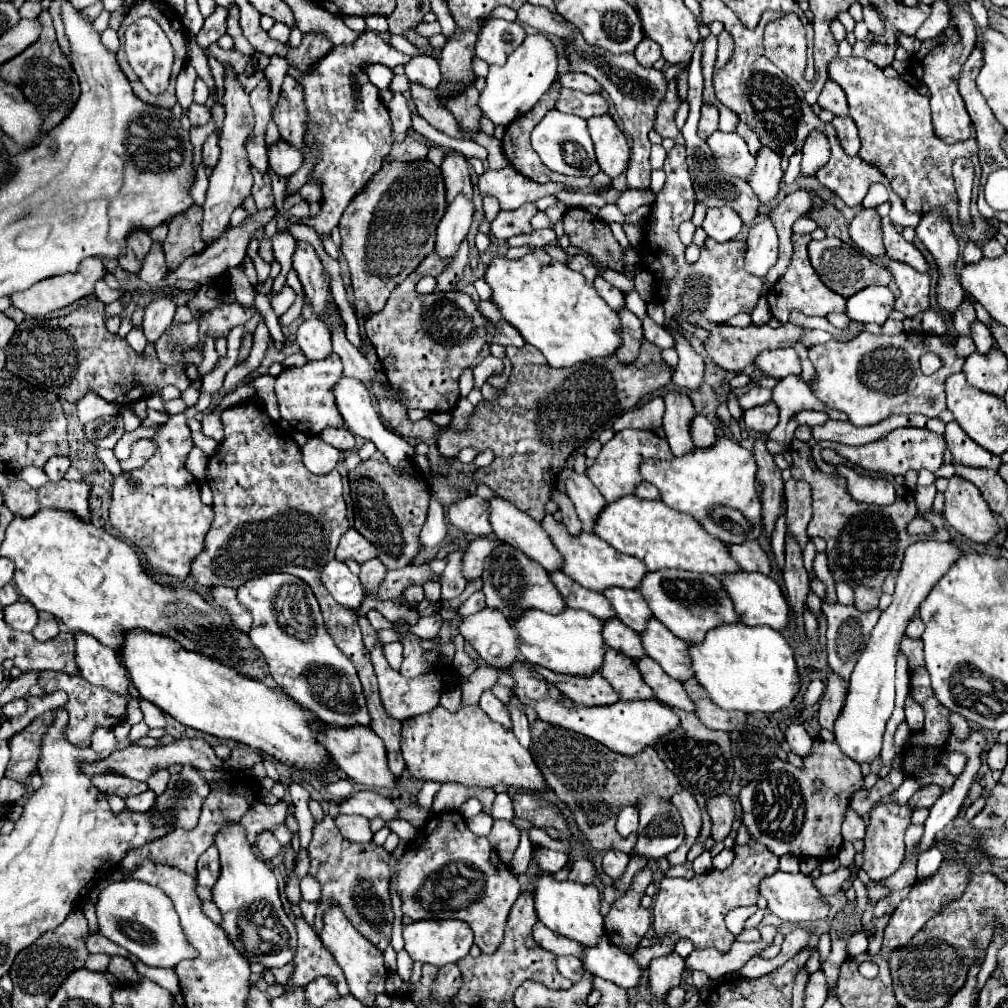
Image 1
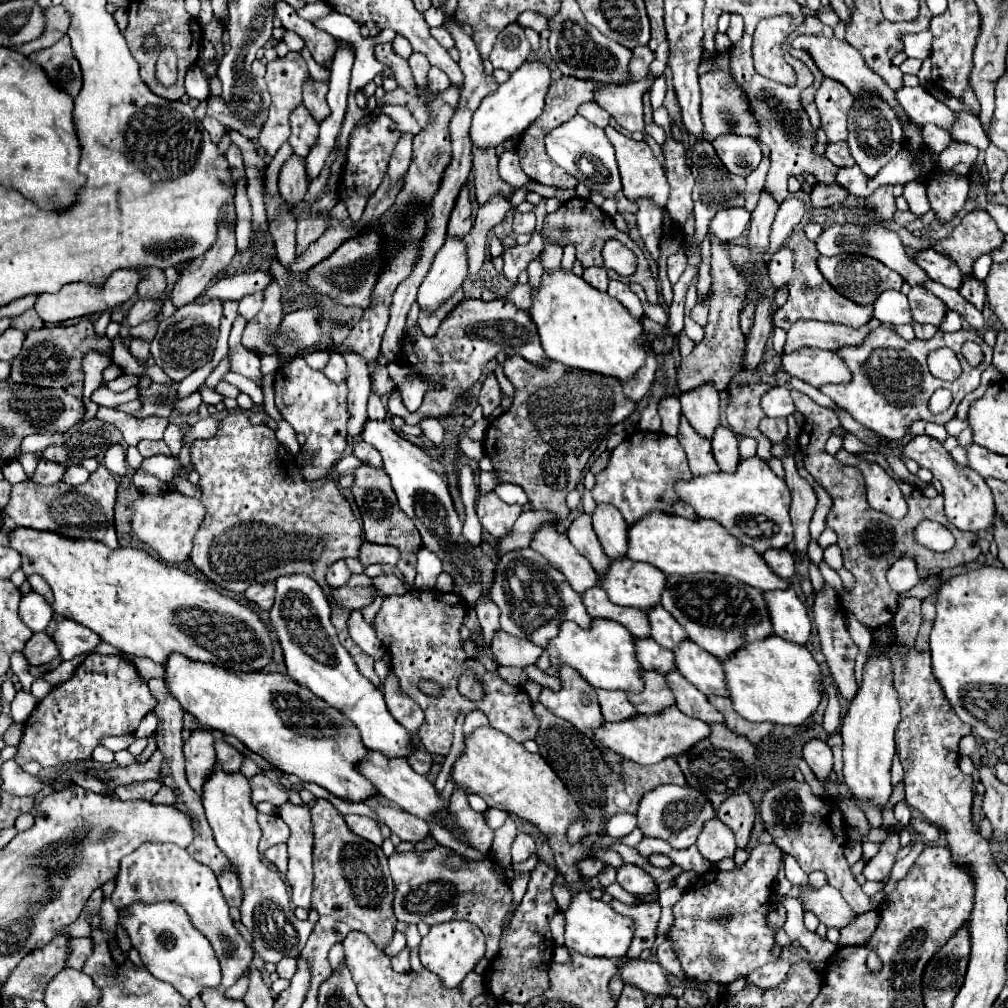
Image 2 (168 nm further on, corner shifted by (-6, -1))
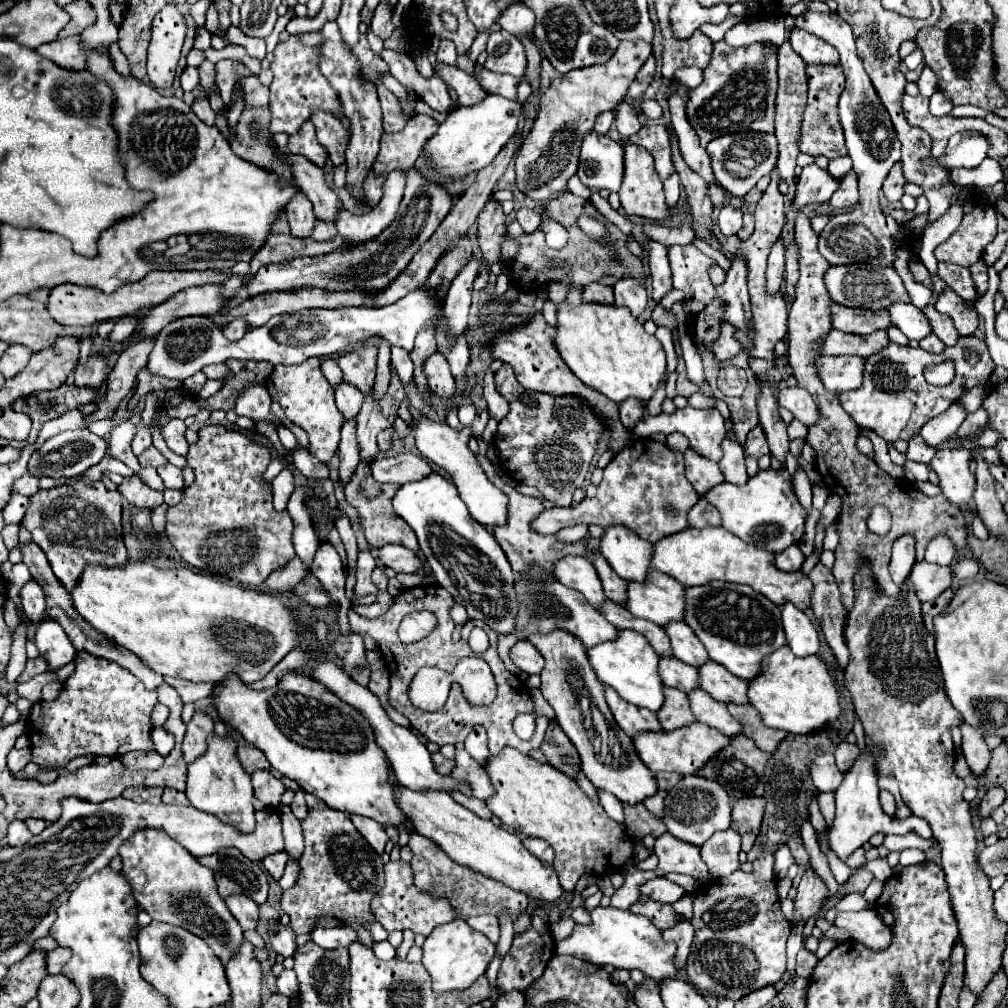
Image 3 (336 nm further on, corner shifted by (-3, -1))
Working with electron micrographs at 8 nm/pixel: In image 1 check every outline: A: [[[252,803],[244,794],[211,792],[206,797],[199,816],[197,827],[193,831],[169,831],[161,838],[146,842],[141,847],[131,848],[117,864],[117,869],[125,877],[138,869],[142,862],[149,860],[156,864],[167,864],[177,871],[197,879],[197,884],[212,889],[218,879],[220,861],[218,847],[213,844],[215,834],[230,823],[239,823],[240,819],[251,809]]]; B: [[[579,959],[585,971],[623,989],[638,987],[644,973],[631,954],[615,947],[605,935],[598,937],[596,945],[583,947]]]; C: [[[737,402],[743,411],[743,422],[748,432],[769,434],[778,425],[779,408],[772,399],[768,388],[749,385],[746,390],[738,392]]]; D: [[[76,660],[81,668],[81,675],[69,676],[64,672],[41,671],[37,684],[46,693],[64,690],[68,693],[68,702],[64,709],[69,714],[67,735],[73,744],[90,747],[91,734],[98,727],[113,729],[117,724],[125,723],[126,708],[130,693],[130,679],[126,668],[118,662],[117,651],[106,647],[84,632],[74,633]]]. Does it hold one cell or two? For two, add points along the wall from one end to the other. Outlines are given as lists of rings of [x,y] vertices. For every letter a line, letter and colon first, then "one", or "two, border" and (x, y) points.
A: two, border (212, 844), (196, 860), (197, 878)
B: one
C: two, border (771, 399), (757, 405), (743, 411)
D: two, border (80, 675), (91, 683), (128, 699)

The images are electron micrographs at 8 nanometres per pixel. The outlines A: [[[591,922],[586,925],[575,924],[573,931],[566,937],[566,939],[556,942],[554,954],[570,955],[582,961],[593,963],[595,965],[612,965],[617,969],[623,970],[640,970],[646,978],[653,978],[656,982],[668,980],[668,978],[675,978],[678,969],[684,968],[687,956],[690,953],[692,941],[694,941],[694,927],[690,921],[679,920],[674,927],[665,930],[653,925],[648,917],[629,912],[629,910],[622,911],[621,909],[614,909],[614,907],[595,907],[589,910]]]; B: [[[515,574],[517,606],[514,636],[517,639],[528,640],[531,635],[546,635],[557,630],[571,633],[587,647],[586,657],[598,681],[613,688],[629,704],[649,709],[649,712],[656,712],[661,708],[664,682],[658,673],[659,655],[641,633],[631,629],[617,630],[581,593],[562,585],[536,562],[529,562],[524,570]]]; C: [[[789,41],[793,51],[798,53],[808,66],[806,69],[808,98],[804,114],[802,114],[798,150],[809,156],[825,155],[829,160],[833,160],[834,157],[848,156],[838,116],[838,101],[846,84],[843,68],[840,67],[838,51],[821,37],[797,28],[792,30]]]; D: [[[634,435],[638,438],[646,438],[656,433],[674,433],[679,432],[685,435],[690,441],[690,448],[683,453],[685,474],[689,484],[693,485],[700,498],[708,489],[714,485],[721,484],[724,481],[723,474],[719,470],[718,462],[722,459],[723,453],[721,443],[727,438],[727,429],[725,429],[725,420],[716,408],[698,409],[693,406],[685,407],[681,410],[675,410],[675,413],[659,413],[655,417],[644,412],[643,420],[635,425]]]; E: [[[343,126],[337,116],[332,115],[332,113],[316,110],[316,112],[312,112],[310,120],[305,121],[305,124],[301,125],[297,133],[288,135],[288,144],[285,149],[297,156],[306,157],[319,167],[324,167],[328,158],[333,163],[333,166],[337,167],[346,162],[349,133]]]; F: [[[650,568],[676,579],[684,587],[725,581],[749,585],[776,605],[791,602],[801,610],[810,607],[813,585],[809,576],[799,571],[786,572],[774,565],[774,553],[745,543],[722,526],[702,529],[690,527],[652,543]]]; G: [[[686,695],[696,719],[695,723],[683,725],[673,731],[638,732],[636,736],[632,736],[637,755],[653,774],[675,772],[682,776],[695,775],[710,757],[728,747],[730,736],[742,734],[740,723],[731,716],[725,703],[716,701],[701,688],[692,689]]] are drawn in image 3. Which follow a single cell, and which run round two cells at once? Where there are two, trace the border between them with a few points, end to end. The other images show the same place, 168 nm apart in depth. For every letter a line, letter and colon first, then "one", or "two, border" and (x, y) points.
A: two, border (662, 930), (661, 937), (675, 947), (671, 961), (678, 968)
B: two, border (618, 630), (614, 638), (587, 647)
C: two, border (808, 66), (810, 64), (832, 64), (839, 66)
D: two, border (690, 448), (704, 456), (717, 462)
E: two, border (310, 120), (315, 129), (315, 136), (327, 152), (328, 157)
F: one
G: two, border (696, 722), (702, 722), (729, 736)

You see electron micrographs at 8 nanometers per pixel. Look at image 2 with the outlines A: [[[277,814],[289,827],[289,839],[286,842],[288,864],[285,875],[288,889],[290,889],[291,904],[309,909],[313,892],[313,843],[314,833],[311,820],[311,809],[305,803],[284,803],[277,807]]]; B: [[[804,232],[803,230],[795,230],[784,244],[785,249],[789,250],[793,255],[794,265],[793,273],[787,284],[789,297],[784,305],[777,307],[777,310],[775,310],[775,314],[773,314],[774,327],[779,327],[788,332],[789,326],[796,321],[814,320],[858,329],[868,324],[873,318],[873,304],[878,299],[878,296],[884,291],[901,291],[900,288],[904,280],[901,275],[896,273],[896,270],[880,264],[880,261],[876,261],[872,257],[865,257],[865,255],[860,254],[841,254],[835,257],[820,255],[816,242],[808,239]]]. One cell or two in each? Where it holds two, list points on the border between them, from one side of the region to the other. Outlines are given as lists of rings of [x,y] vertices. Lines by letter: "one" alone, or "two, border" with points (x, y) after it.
A: one
B: two, border (820, 255), (816, 260), (817, 269), (836, 291), (858, 304), (872, 305)

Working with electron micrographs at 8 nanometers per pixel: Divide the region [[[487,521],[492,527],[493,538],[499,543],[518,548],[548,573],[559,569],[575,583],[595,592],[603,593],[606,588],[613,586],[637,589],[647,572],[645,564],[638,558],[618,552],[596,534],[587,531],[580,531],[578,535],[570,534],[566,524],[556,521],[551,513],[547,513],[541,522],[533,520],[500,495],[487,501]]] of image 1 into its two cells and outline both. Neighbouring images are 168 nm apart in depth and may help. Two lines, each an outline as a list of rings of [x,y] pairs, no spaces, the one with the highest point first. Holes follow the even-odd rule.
[[[500,495],[490,498],[487,501],[487,521],[492,527],[493,538],[499,543],[510,544],[510,546],[518,548],[527,558],[538,562],[548,573],[560,569],[562,555],[556,550],[545,530],[542,529],[541,522],[533,520],[525,512],[516,508],[511,501],[505,500]]]
[[[547,513],[543,517],[541,526],[549,536],[550,541],[553,542],[556,550],[562,555],[559,570],[574,580],[575,583],[581,584],[583,588],[601,593],[606,588],[613,586],[637,589],[639,581],[642,581],[642,577],[647,572],[645,564],[638,558],[618,552],[596,534],[587,531],[580,531],[578,535],[570,534],[566,524],[556,521],[551,513]]]

